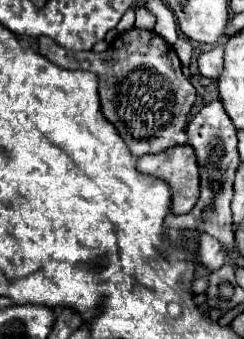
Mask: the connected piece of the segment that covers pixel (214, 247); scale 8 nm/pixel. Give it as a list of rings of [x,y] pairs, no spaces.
[[[200,235],[198,257],[200,257],[200,263],[208,271],[216,271],[216,269],[220,269],[224,265],[224,251],[222,251],[220,243],[210,235]]]

